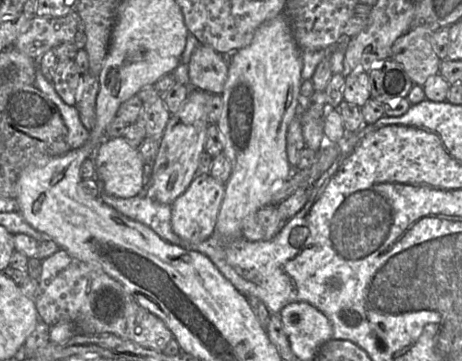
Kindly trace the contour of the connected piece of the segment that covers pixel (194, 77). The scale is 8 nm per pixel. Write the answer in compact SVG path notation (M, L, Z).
M198 45L188 63L189 87L220 94L228 74L228 61L224 55L205 45Z

